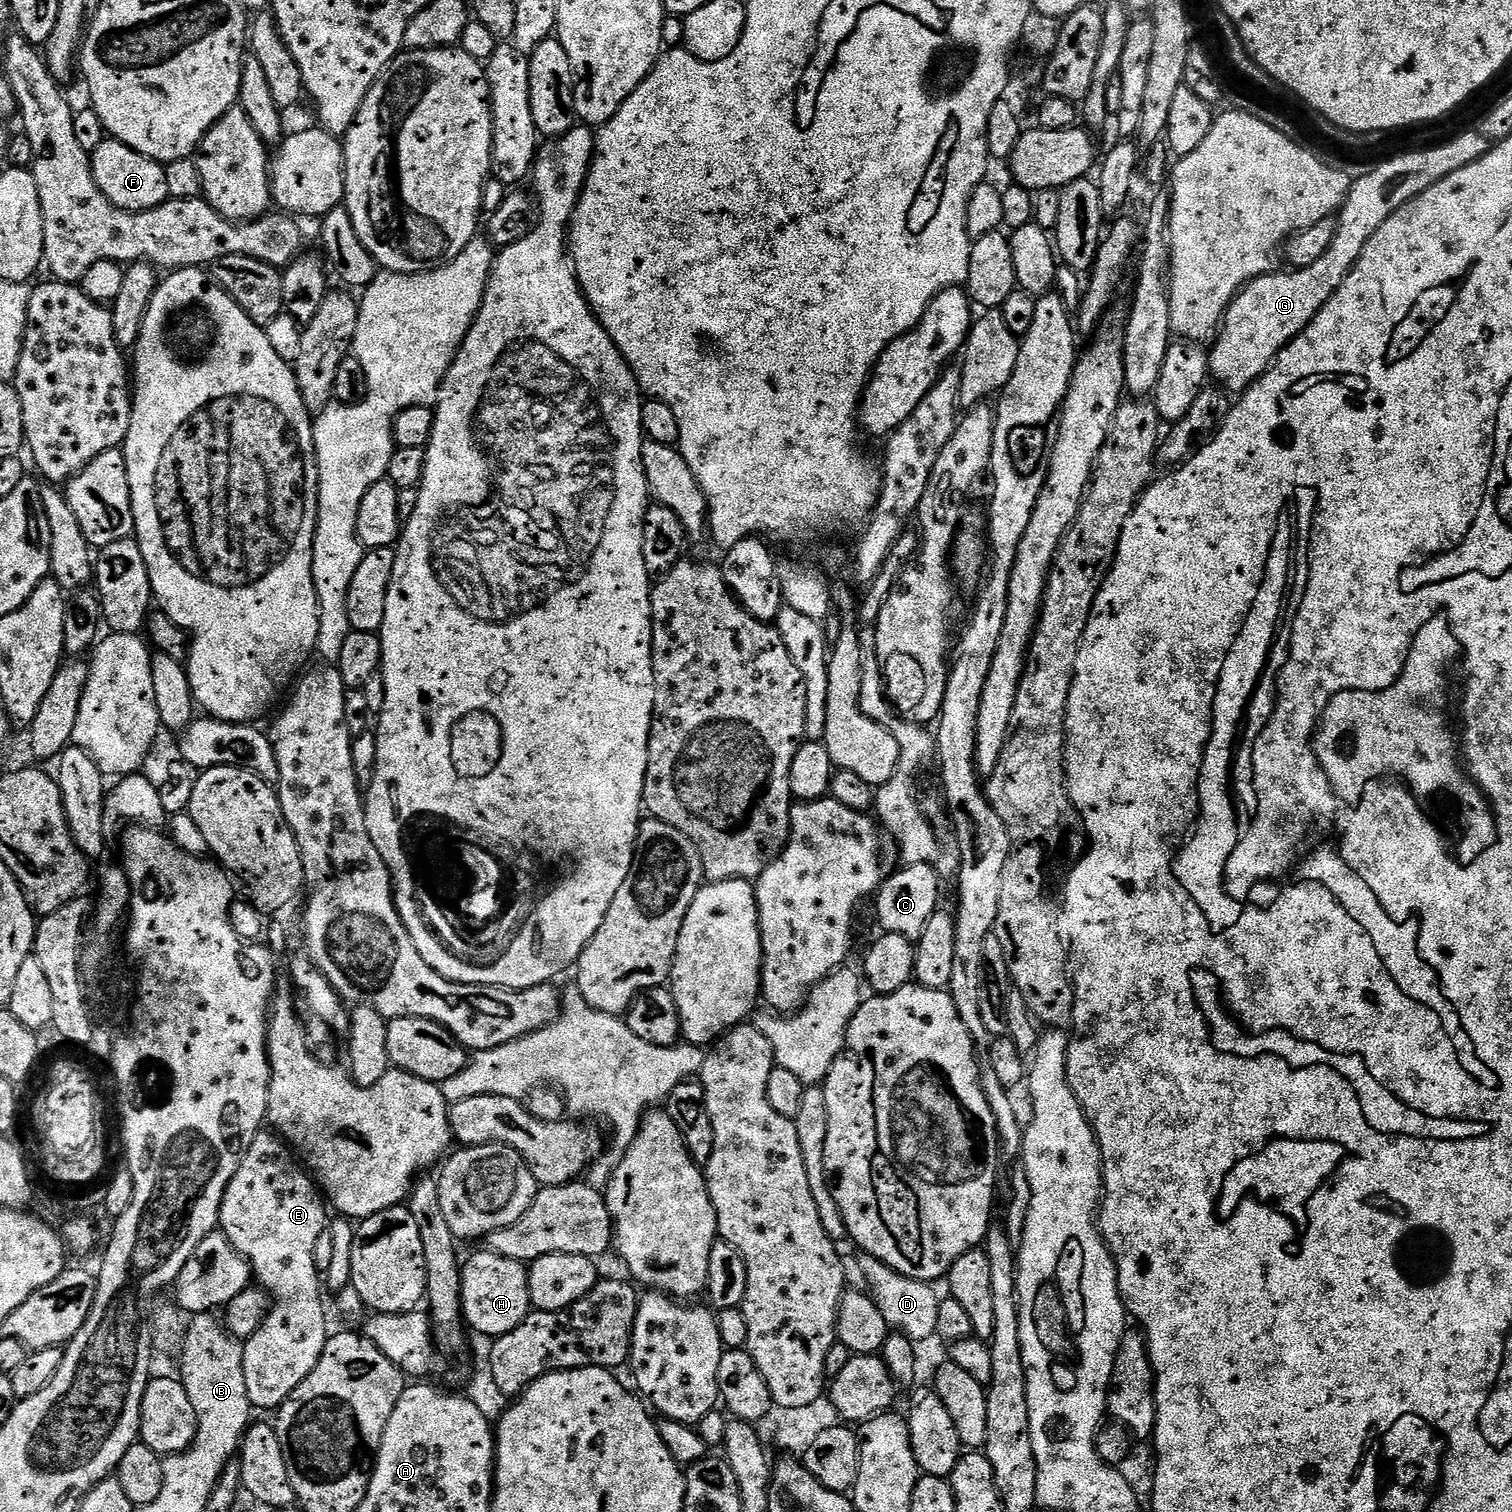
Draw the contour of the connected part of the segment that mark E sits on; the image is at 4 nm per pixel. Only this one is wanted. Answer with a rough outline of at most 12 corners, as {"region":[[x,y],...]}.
{"region":[[275,1131],[218,1225],[274,1298],[243,1341],[253,1409],[280,1409],[330,1329],[326,1200]]}

